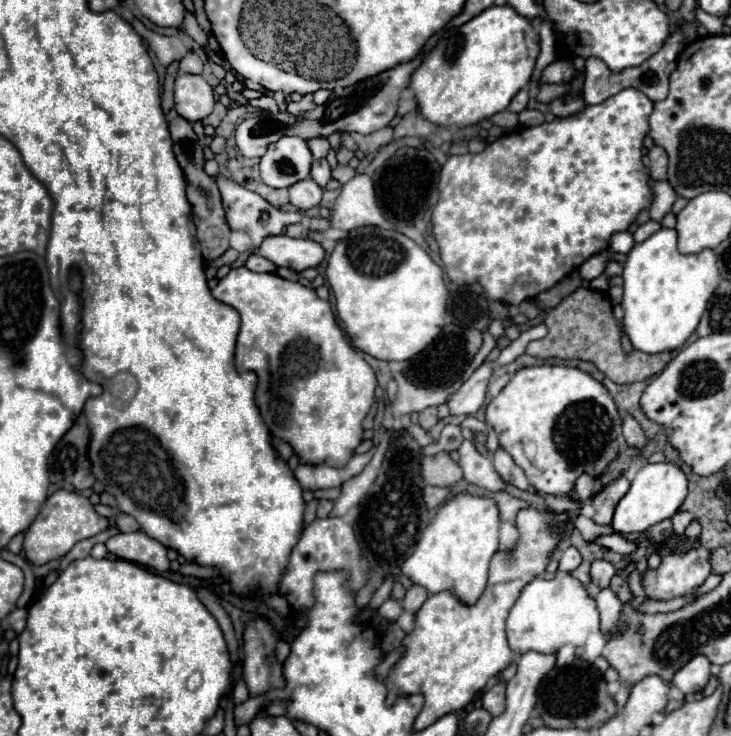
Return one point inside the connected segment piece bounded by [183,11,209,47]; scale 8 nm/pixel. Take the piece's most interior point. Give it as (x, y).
(191, 26)

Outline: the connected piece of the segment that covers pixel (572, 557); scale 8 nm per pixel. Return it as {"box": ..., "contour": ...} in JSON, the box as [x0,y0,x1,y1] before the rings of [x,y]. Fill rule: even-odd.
{"box":[558,548,582,572],"contour":[[[566,548],[566,550],[562,552],[562,558],[560,558],[560,566],[558,566],[558,570],[560,570],[560,572],[572,572],[574,568],[578,568],[580,562],[582,562],[580,552],[578,552],[576,548]]]}

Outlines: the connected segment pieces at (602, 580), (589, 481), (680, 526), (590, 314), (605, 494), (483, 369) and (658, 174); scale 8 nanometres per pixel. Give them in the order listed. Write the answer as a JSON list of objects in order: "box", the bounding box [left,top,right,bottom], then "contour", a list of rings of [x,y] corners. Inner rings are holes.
[{"box":[590,560,616,590],"contour":[[[596,560],[592,564],[590,574],[592,574],[592,582],[602,590],[602,588],[608,588],[610,586],[610,580],[616,574],[616,568],[614,568],[614,564],[610,564],[606,560]]]},{"box":[574,474,596,500],"contour":[[[588,474],[580,476],[578,482],[576,482],[576,486],[574,486],[574,496],[580,498],[580,500],[588,498],[592,494],[592,490],[594,490],[594,484],[596,484],[596,480],[592,476],[588,476]]]},{"box":[670,512,692,536],"contour":[[[678,512],[678,514],[674,514],[670,520],[672,520],[672,524],[674,524],[674,532],[676,532],[678,536],[684,536],[686,526],[692,522],[692,514],[690,514],[690,512]]]},{"box":[526,288,670,384],"contour":[[[578,288],[570,296],[566,296],[556,308],[550,308],[542,322],[548,328],[548,336],[540,342],[530,342],[526,348],[526,354],[538,356],[538,358],[558,356],[564,360],[572,360],[572,354],[576,354],[576,346],[580,346],[580,360],[592,362],[600,372],[604,372],[616,384],[628,384],[628,382],[652,378],[660,374],[670,360],[670,352],[646,354],[636,350],[630,356],[624,354],[620,344],[622,330],[614,318],[612,302],[606,292]]]},{"box":[594,476,630,524],"contour":[[[620,476],[612,484],[604,486],[604,490],[594,498],[594,508],[596,508],[594,522],[596,524],[610,524],[612,522],[614,508],[620,502],[620,498],[628,492],[628,488],[630,488],[630,480],[626,476]]]},{"box":[448,362,494,416],"contour":[[[484,362],[480,368],[476,368],[476,372],[460,386],[460,390],[448,402],[450,414],[472,416],[482,408],[492,370],[494,370],[492,362]]]},{"box":[650,146,668,180],"contour":[[[654,146],[650,152],[650,176],[654,180],[666,180],[666,168],[668,168],[668,156],[664,152],[664,148]]]}]

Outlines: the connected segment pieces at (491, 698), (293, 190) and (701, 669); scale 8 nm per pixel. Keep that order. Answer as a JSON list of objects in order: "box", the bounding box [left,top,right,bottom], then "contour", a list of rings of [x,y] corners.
[{"box":[482,684,506,716],"contour":[[[494,684],[490,690],[486,690],[482,696],[482,704],[484,704],[484,710],[488,710],[492,716],[500,716],[506,706],[504,684]]]},{"box":[288,178,324,210],"contour":[[[304,178],[296,184],[292,184],[288,188],[288,192],[290,192],[290,202],[298,210],[310,210],[320,204],[324,190],[320,186],[316,186],[316,182],[312,182],[312,178]]]},{"box":[670,654,710,694],"contour":[[[698,654],[674,674],[670,684],[684,694],[696,694],[704,690],[704,686],[708,684],[708,678],[710,678],[710,662],[708,658]]]}]

